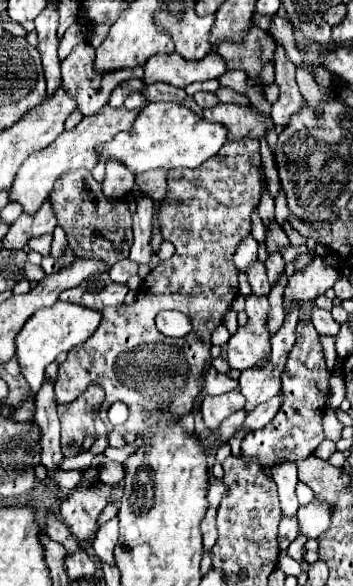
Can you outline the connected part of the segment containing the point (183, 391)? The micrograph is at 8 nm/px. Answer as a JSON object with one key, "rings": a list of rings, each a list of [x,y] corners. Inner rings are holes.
{"rings":[[[246,136],[240,140],[226,142],[220,148],[220,152],[212,156],[212,160],[200,164],[200,168],[194,170],[176,168],[168,174],[168,194],[162,200],[160,228],[162,228],[162,238],[170,240],[176,252],[170,260],[160,262],[142,280],[138,296],[130,306],[120,304],[114,308],[104,308],[96,336],[92,336],[88,344],[80,344],[80,348],[72,348],[72,352],[68,352],[68,358],[66,362],[60,364],[56,376],[56,386],[54,386],[56,402],[70,402],[76,396],[80,396],[88,386],[98,384],[106,394],[100,418],[110,432],[118,430],[120,434],[144,432],[146,426],[152,424],[154,414],[186,416],[192,410],[192,400],[202,388],[204,372],[212,362],[210,336],[214,328],[222,322],[224,312],[230,308],[230,302],[238,292],[238,278],[236,278],[238,272],[232,264],[232,254],[238,242],[250,234],[250,212],[260,200],[262,182],[258,174],[258,164],[260,164],[260,144],[258,140]],[[162,310],[178,310],[186,314],[192,320],[192,328],[196,328],[196,332],[192,330],[182,338],[168,338],[160,334],[158,328],[154,326],[154,318]],[[118,400],[130,408],[130,418],[122,426],[114,426],[108,420],[108,408]]]}

